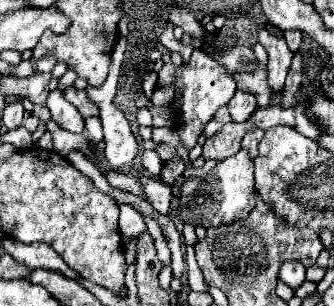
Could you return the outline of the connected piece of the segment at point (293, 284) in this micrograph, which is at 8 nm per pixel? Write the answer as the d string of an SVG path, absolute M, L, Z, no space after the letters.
M296 260L284 262L280 268L280 280L284 284L288 284L292 290L296 290L306 280L306 266Z

